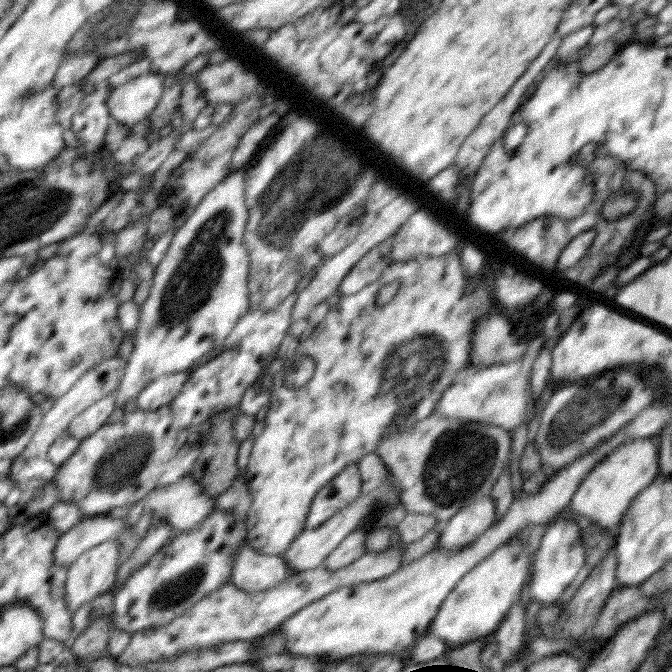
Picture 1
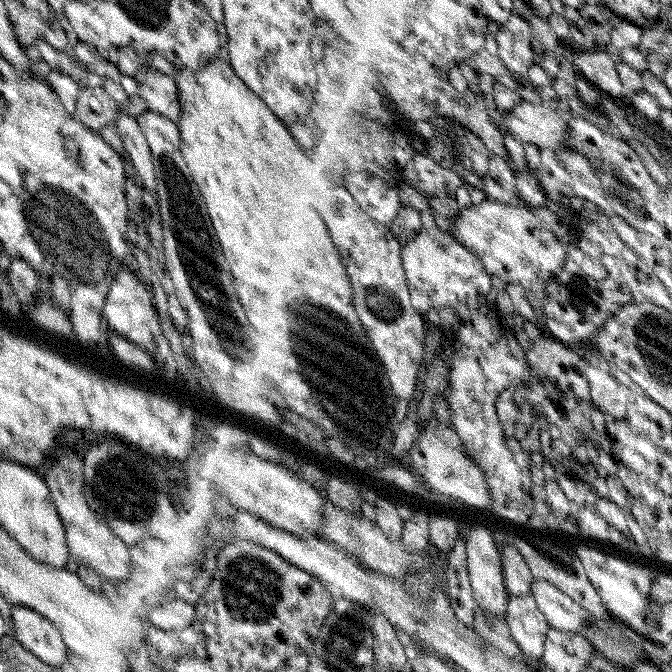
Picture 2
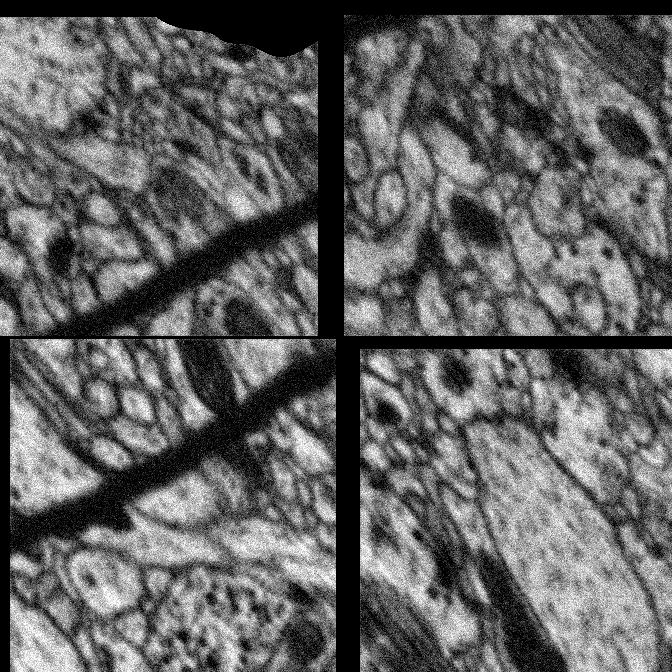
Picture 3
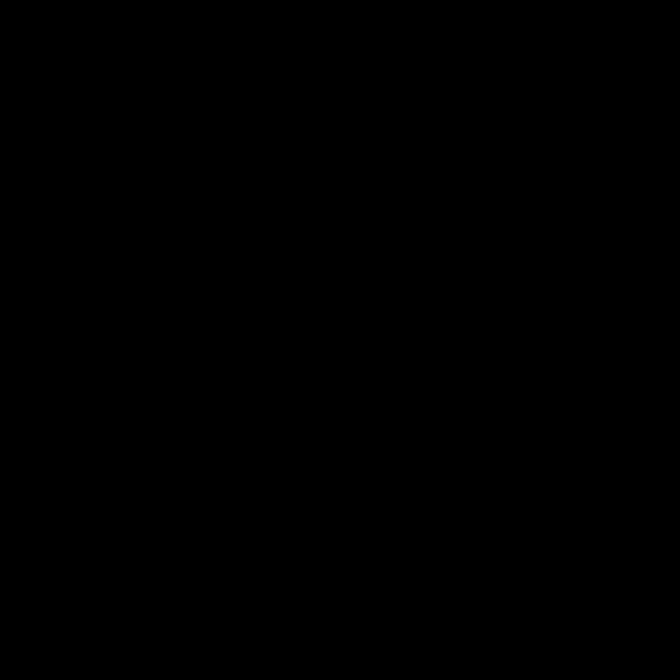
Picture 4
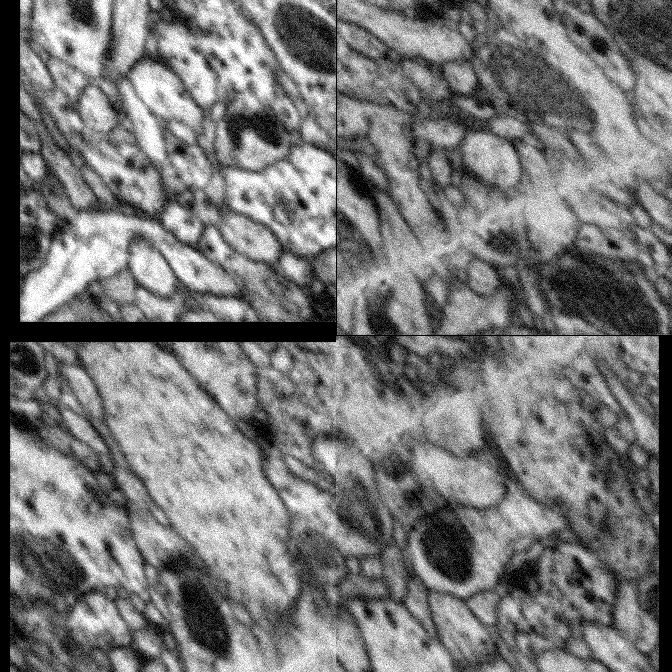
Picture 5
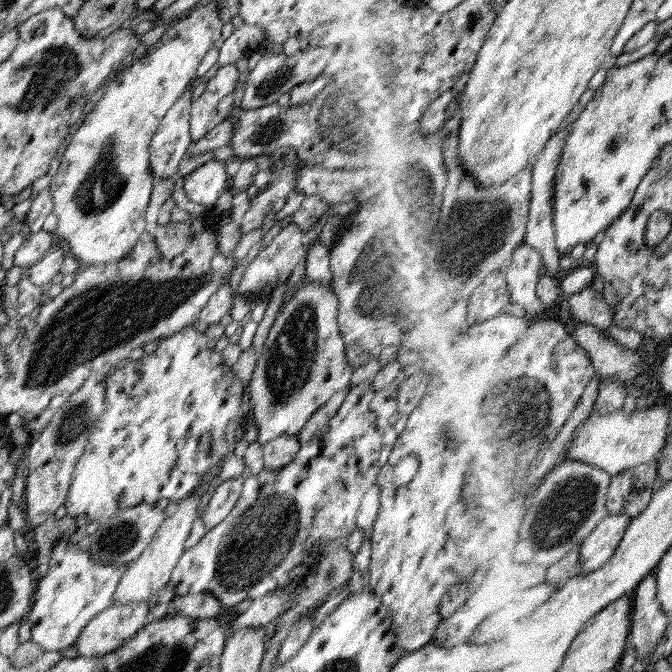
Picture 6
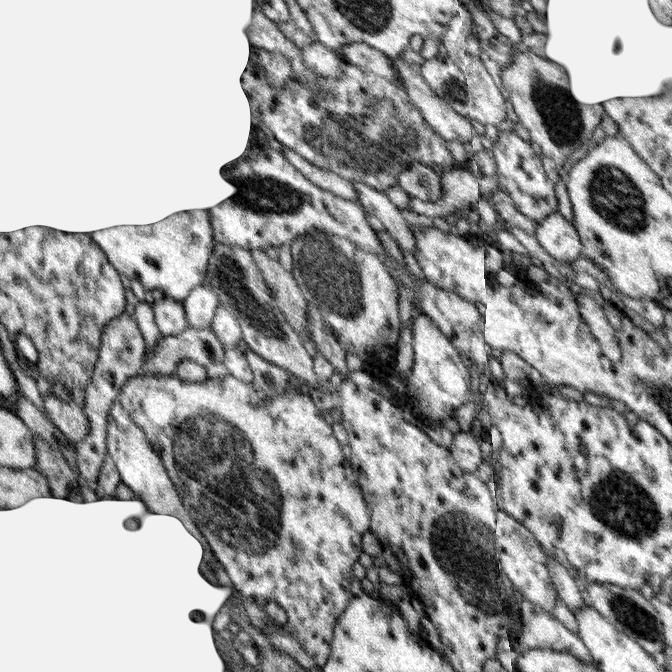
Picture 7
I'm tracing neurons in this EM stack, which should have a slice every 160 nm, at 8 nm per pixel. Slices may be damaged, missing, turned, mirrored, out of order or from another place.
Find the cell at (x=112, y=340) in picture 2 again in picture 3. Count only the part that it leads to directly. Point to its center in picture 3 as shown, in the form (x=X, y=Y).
(x=135, y=404)

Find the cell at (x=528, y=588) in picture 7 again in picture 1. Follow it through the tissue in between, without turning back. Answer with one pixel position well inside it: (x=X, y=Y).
(x=89, y=422)

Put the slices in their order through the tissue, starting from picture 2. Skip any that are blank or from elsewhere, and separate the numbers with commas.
2, 3, 5, 1, 6, 7

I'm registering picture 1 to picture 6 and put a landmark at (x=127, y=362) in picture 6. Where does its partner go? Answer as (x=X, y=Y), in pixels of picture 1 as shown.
(x=26, y=259)

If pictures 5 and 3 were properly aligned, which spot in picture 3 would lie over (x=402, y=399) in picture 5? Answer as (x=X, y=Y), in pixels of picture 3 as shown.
(x=76, y=473)

